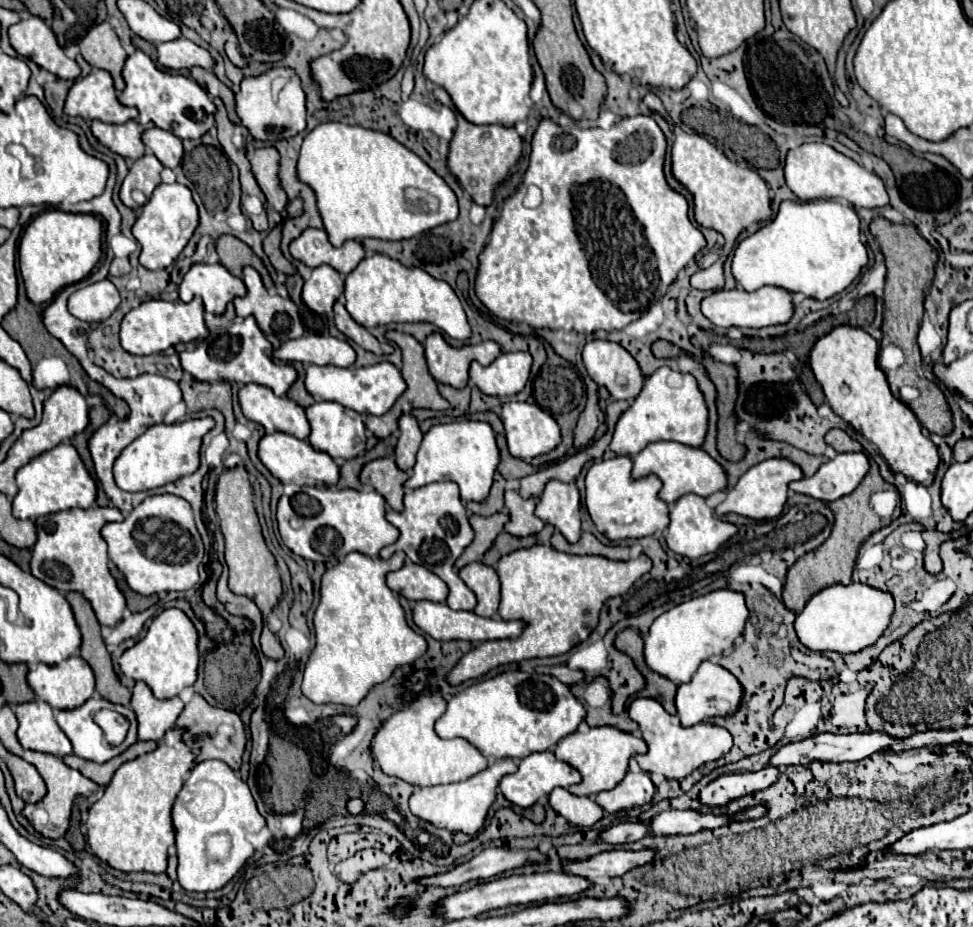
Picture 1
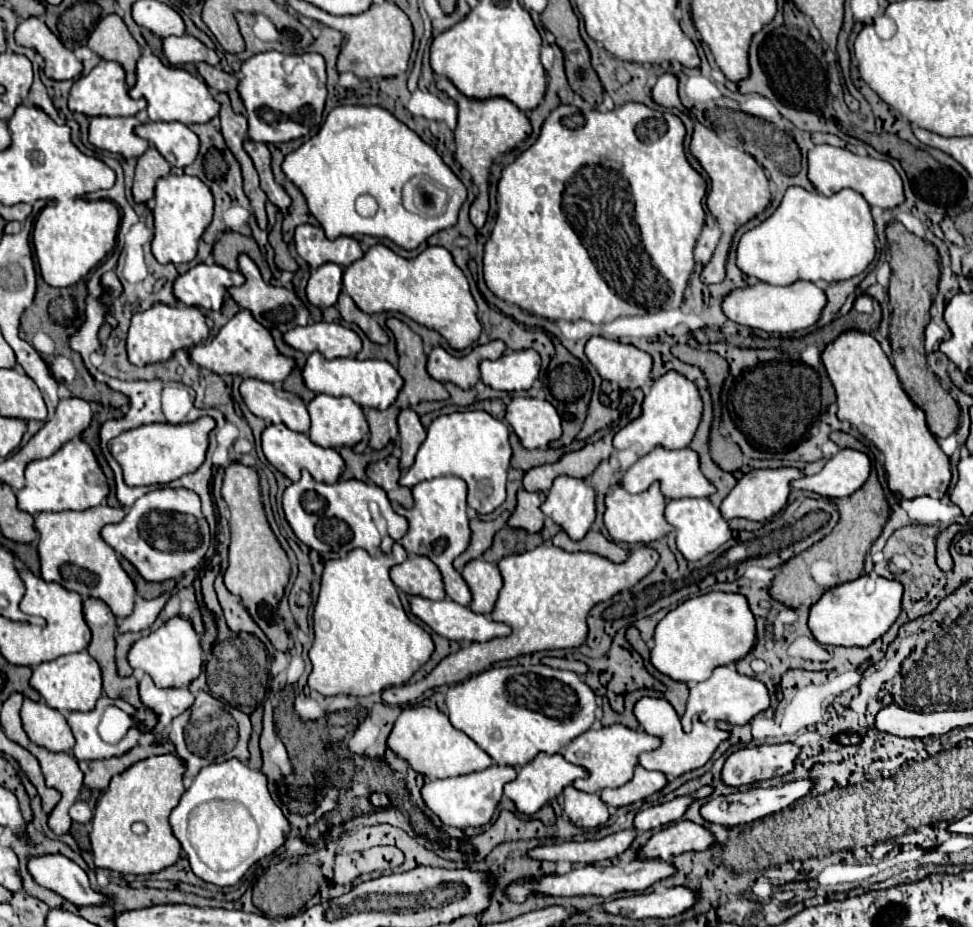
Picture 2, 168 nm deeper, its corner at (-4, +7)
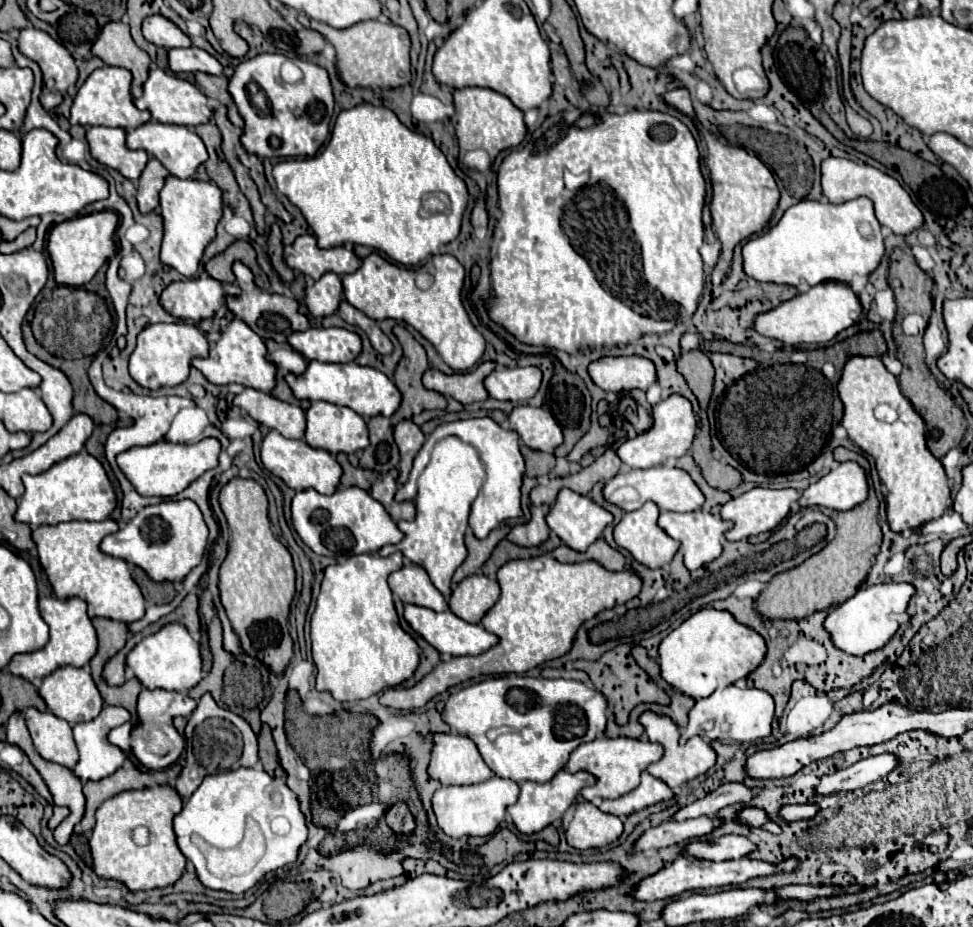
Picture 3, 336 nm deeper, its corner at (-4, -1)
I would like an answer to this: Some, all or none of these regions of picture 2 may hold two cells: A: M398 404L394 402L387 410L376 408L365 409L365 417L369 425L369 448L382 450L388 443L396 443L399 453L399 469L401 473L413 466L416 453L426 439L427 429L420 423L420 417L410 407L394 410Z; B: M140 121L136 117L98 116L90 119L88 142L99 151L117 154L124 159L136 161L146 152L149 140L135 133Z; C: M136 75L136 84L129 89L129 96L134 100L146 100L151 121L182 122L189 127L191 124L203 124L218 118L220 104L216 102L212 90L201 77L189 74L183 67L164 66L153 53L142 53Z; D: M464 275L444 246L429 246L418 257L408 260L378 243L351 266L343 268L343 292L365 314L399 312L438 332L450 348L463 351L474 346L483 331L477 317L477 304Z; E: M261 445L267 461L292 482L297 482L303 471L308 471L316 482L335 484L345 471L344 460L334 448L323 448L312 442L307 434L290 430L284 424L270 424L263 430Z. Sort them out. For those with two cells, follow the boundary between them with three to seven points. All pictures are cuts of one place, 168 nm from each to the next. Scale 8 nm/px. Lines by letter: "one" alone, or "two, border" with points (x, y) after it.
A: two, border (401, 410), (396, 416), (397, 442)
B: one
C: one
D: one
E: one

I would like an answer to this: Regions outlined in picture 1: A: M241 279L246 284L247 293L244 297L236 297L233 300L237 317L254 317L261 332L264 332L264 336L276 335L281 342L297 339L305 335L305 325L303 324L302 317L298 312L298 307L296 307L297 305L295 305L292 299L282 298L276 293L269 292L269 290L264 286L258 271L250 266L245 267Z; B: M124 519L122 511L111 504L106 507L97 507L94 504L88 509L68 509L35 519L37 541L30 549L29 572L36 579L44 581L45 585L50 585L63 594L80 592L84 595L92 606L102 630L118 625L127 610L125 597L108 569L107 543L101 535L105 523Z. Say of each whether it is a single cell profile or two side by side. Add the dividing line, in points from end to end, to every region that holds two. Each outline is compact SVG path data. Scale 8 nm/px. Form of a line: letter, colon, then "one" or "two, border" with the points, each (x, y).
A: one
B: one

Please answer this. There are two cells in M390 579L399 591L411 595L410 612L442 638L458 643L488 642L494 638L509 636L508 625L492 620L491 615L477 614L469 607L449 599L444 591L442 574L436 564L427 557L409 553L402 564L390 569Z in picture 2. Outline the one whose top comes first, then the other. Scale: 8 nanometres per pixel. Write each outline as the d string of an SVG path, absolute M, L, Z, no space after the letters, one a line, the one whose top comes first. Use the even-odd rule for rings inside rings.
M409 553L402 564L390 569L390 579L399 591L428 600L447 599L442 574L427 557Z
M411 595L410 612L416 618L420 618L424 624L430 626L438 636L461 644L488 642L488 640L494 638L509 636L511 632L508 625L492 620L491 615L477 614L477 612L470 610L469 607L457 604L457 602L453 602L449 598L434 601L422 598L422 596Z

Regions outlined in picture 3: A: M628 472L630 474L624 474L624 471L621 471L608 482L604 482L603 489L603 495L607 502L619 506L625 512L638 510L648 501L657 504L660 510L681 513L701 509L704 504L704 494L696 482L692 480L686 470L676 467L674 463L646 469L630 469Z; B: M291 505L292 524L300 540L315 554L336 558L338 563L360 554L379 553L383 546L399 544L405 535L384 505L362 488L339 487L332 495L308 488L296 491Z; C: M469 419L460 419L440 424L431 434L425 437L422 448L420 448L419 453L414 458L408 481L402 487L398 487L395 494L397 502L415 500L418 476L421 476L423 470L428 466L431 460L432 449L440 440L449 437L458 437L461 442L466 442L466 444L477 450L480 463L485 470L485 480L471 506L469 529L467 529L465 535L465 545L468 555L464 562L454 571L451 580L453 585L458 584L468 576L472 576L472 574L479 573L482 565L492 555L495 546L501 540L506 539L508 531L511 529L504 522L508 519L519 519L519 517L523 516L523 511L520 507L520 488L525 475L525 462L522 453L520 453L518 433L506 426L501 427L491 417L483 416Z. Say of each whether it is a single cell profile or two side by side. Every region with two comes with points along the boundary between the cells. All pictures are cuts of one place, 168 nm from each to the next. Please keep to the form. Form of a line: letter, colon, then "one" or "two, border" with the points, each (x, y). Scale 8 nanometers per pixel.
A: one
B: one
C: two, border (503, 524), (501, 523), (494, 527), (484, 537), (478, 537), (469, 529)

